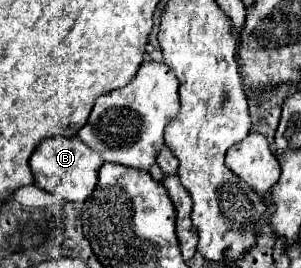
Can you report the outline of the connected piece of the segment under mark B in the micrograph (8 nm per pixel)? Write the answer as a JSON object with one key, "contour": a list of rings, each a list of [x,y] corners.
{"contour":[[[77,136],[73,138],[47,138],[29,158],[29,166],[35,178],[35,186],[47,190],[67,202],[83,202],[95,190],[95,172],[103,164],[103,158],[87,148]]]}

